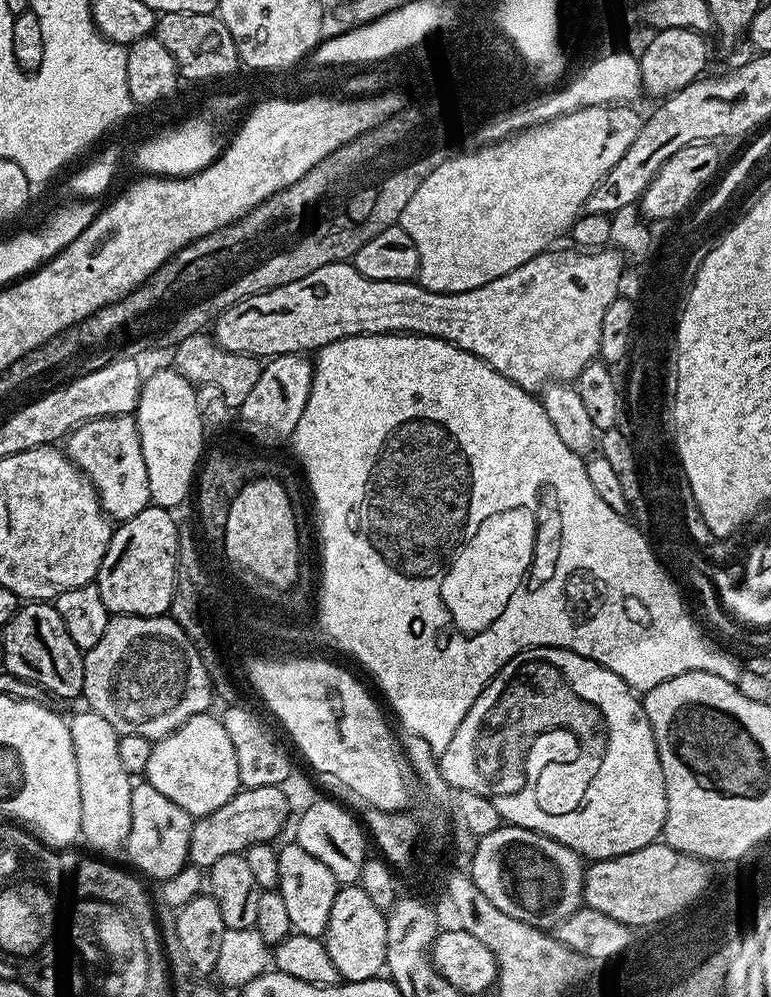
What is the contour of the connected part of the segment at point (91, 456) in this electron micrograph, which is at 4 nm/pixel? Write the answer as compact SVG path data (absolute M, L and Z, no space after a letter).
M135 415L103 416L79 424L68 433L62 448L68 459L96 489L105 516L116 522L129 520L134 518L134 514L142 514L142 510L149 507L152 495Z

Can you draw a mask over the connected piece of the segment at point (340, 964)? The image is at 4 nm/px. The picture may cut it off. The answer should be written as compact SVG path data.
M344 886L337 891L334 906L330 910L330 922L322 939L341 981L366 980L381 975L385 967L387 929L385 913L380 912L374 902L370 902L366 890L359 886Z

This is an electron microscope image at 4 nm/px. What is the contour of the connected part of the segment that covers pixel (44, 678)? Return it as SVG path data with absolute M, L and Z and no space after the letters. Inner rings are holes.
M28 602L16 609L14 618L10 618L10 622L3 625L4 632L4 664L3 671L14 674L18 678L22 678L26 682L34 682L34 686L44 689L49 697L57 696L60 700L80 700L84 691L84 652L78 646L74 646L74 641L70 639L70 634L66 634L66 626L62 626L62 618L58 618L58 610L55 603L52 602Z

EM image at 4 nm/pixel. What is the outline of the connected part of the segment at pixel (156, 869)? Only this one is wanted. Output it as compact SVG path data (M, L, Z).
M147 782L133 783L130 794L130 834L126 845L127 863L149 881L163 882L174 878L190 864L188 851L193 823L194 818L182 810L178 802L170 802L166 794L154 790L154 786Z

